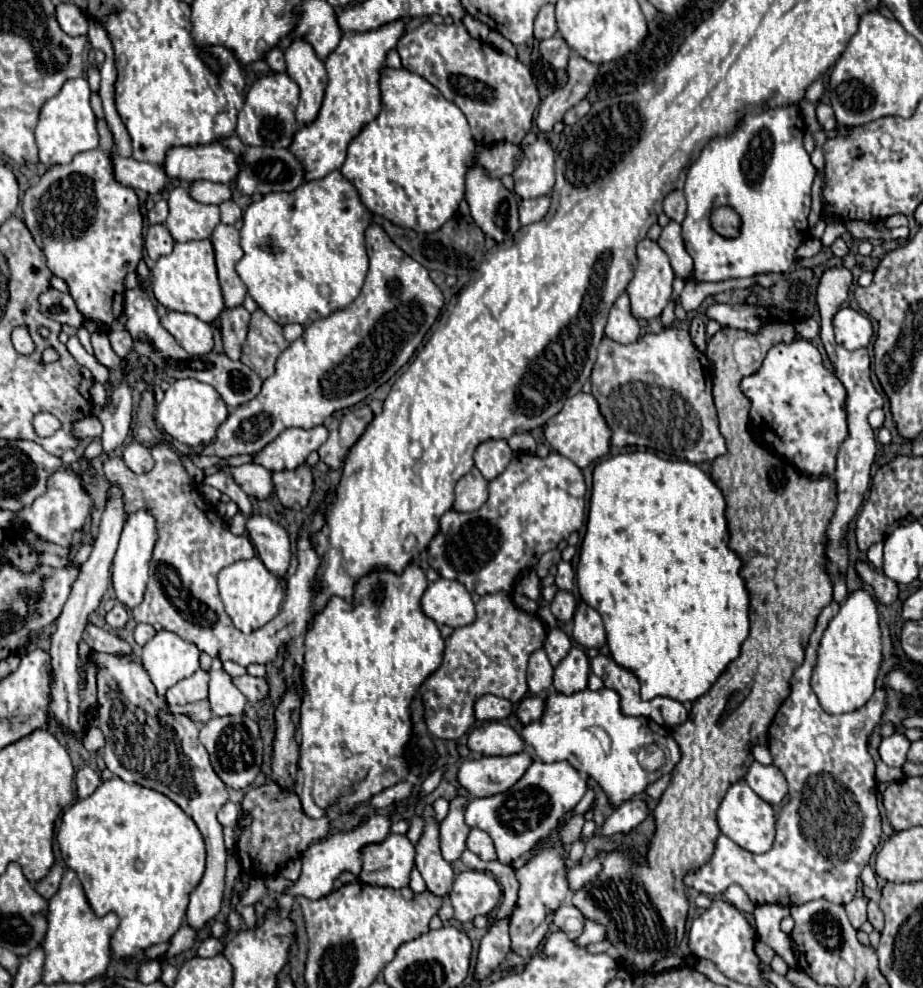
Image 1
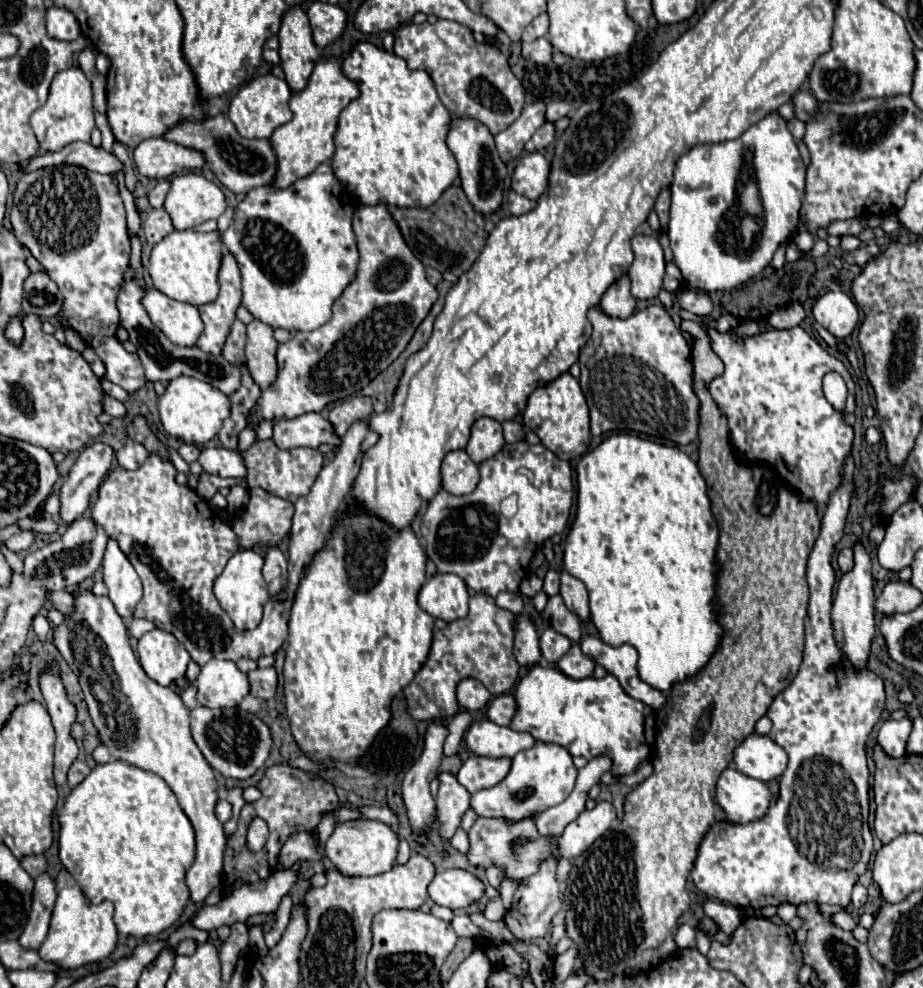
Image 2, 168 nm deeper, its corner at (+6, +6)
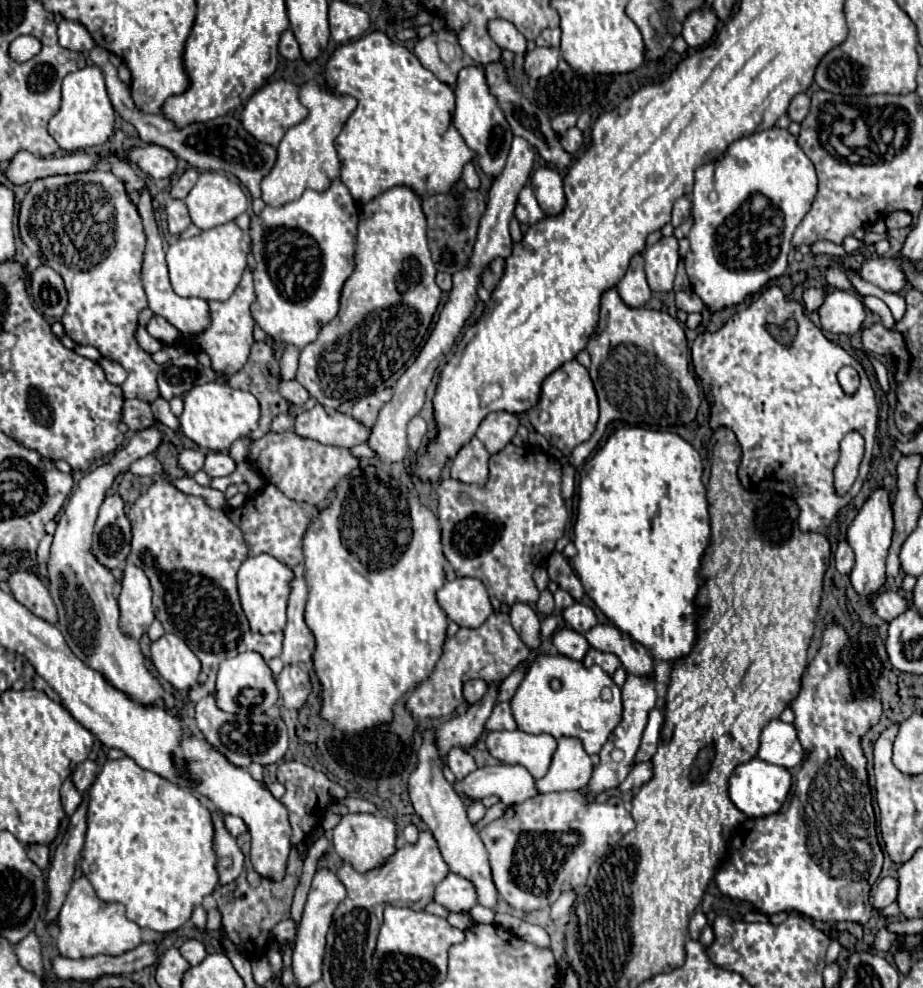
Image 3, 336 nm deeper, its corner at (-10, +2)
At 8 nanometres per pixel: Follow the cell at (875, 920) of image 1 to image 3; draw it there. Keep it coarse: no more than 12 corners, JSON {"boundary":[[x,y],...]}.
{"boundary":[[882,878],[874,886],[872,906],[886,908],[898,896],[896,878]]}

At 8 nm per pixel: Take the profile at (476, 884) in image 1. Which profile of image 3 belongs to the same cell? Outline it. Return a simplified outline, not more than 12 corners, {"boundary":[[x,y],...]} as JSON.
{"boundary":[[452,872],[434,900],[452,912],[478,904],[474,884]]}

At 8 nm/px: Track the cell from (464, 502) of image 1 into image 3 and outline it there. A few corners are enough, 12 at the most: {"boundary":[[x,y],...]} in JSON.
{"boundary":[[478,438],[452,460],[450,474],[462,484],[484,486],[488,458]]}

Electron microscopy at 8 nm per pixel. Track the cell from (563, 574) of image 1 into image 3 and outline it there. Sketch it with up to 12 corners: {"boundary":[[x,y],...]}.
{"boundary":[[562,588],[554,592],[556,610],[574,604],[572,596]]}

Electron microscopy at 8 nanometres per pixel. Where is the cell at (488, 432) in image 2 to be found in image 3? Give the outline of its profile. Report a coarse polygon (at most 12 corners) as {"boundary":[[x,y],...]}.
{"boundary":[[492,412],[476,438],[490,454],[500,452],[518,430],[510,412]]}

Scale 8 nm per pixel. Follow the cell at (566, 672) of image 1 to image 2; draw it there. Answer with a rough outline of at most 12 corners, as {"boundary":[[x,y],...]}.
{"boundary":[[578,644],[556,664],[566,676],[588,678],[596,662]]}

